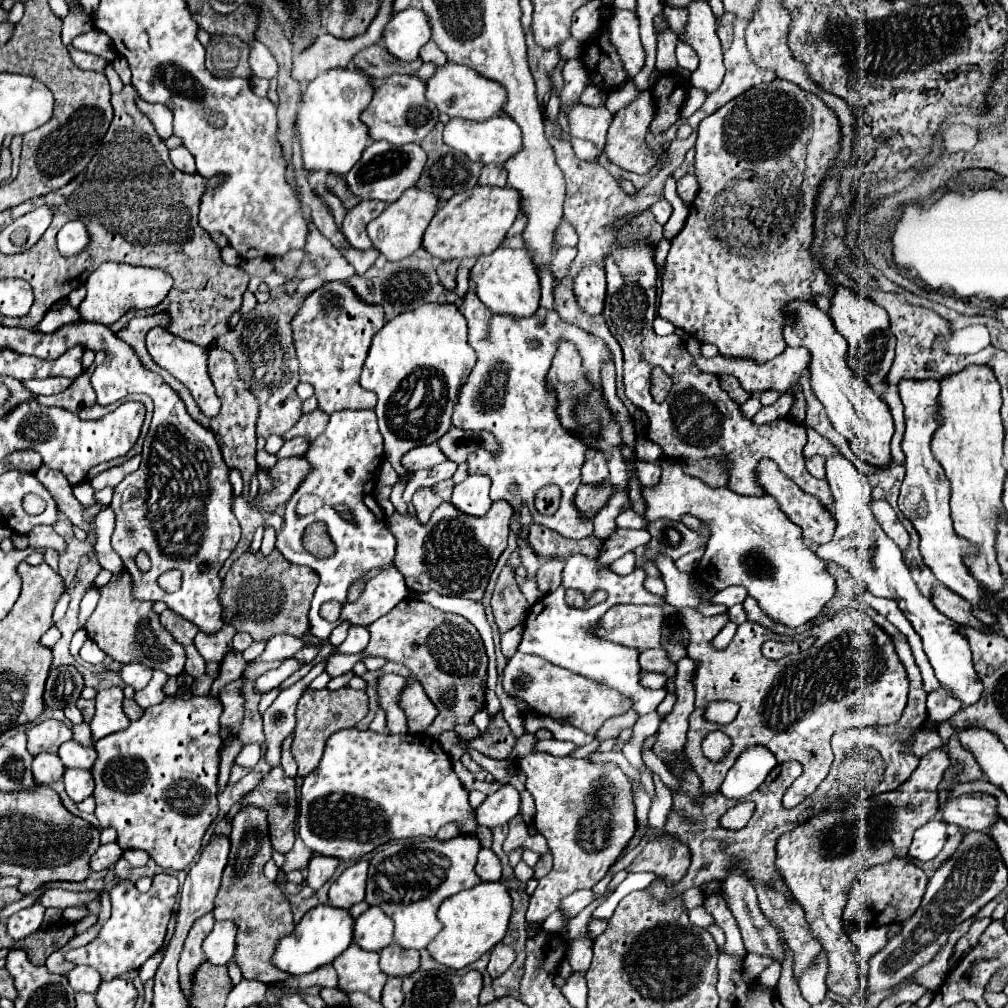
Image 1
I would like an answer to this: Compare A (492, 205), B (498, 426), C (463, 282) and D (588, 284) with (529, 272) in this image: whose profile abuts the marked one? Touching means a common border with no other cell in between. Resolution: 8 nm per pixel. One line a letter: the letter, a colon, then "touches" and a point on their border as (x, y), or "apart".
A: touches (489, 253)
B: touches (499, 313)
C: touches (469, 279)
D: apart

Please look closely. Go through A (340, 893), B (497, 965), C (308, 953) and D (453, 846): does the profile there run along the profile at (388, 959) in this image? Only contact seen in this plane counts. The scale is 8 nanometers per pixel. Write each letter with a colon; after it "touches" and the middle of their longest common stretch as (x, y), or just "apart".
A: apart
B: apart
C: apart
D: touches (405, 947)

